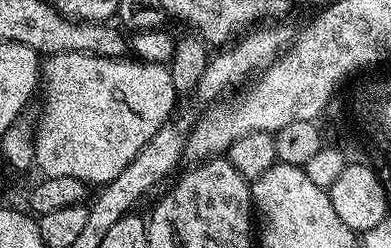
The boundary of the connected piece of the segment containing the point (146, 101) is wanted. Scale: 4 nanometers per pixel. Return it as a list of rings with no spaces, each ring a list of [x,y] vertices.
[[[54,53],[43,62],[38,81],[42,86],[42,93],[44,89],[44,110],[40,113],[40,122],[35,122],[34,125],[32,151],[35,168],[37,170],[40,168],[42,171],[40,173],[44,177],[73,176],[77,181],[87,183],[89,186],[91,184],[96,185],[95,187],[106,186],[134,159],[138,151],[164,125],[164,122],[173,116],[174,110],[177,108],[178,94],[172,82],[171,68],[164,63],[143,62],[139,59],[128,60],[119,57],[91,57],[88,53]]]

